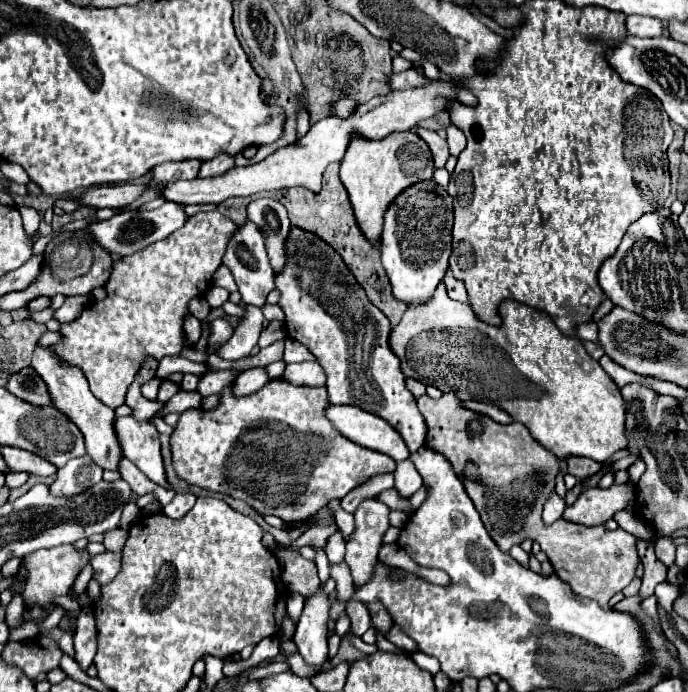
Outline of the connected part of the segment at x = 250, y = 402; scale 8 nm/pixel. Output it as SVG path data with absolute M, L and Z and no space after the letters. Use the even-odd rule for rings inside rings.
M284 378L270 380L250 396L234 396L232 386L226 386L220 392L216 408L190 408L180 414L170 436L174 470L188 484L244 500L260 514L274 514L286 522L306 520L332 498L344 498L348 490L356 488L366 478L396 470L396 462L390 456L372 452L340 436L340 432L336 432L326 420L324 404L328 404L324 386L294 386Z

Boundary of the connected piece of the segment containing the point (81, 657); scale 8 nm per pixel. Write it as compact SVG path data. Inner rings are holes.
M84 608L78 614L74 648L76 648L76 662L86 670L92 664L98 650L98 628L96 628L96 618L90 608Z

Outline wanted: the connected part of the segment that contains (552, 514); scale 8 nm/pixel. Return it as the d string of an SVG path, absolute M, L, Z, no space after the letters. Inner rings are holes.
M556 490L548 496L548 500L546 500L546 504L544 504L544 514L542 514L542 520L546 522L546 524L552 524L554 520L558 520L560 516L562 516L562 512L564 512L564 498L562 496L558 496L556 494Z

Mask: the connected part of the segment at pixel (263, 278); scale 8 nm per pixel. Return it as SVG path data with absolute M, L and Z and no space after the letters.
M250 220L230 236L226 254L224 254L224 266L230 268L230 272L236 280L238 292L242 294L242 300L246 304L254 304L254 306L262 308L266 304L268 292L274 288L272 286L274 270L270 266L270 260L268 260L268 254L264 248L264 236L260 236L260 228L256 228L256 224L252 224Z

